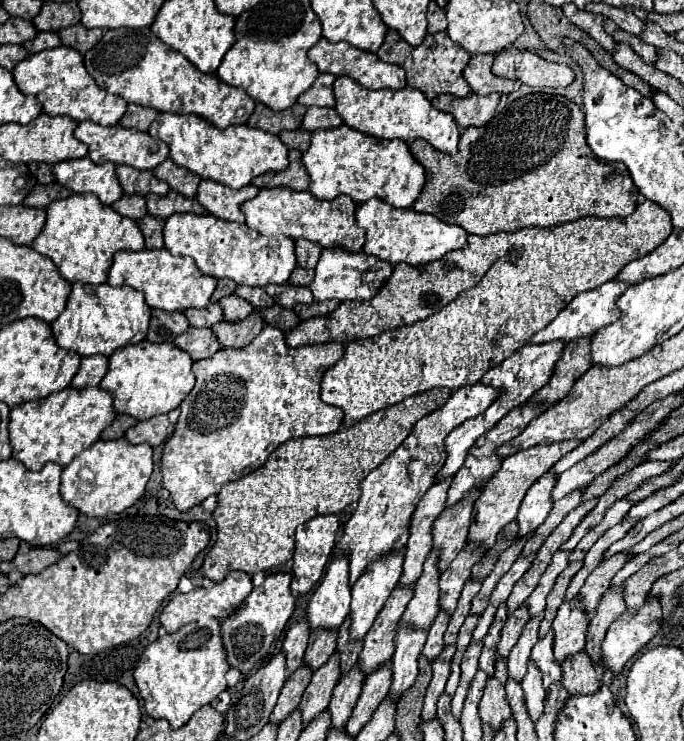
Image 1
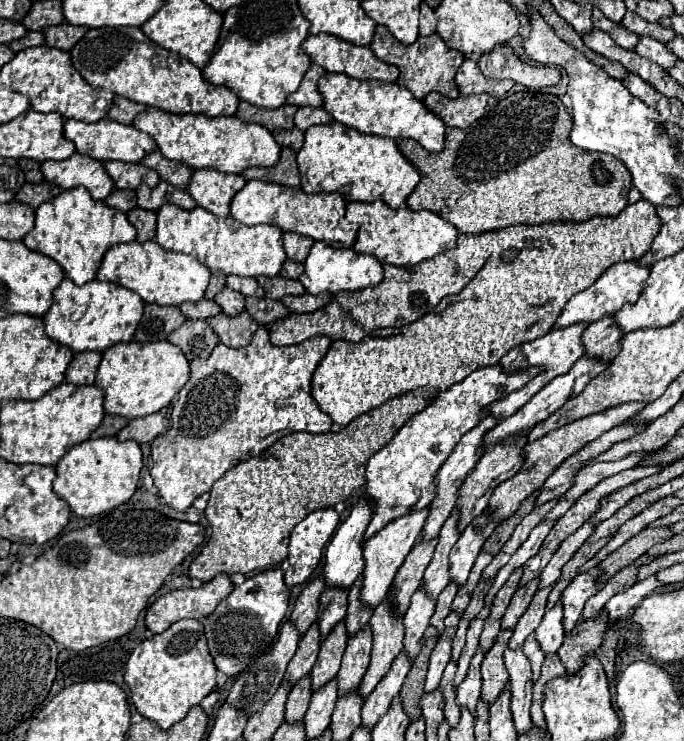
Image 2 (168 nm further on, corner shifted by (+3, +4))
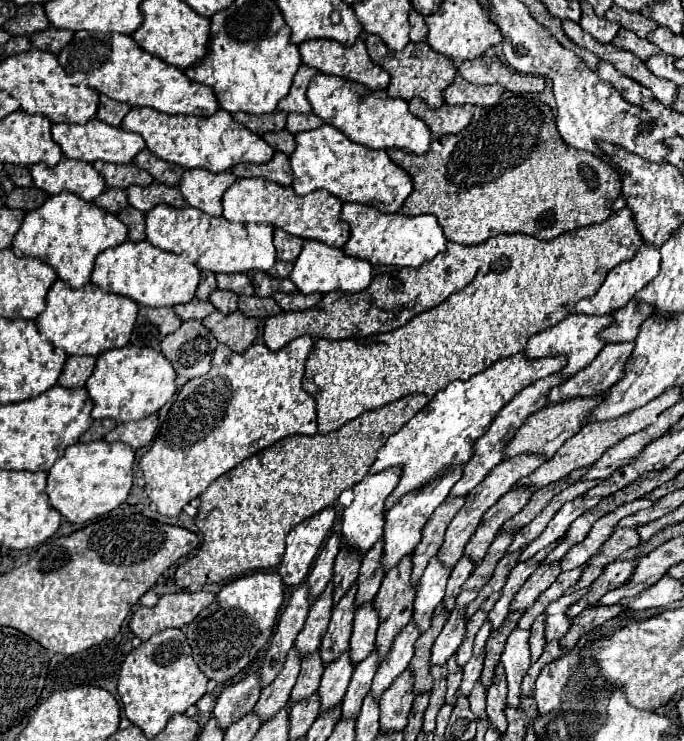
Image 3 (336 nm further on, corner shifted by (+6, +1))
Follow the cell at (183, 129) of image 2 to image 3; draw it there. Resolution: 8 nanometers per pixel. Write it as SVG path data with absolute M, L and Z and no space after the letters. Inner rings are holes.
M132 107L120 125L124 131L142 135L146 147L160 159L182 165L184 169L206 169L212 173L228 171L236 163L268 163L274 155L272 147L256 133L240 127L232 115L218 109L210 117L194 115L166 115L152 107Z

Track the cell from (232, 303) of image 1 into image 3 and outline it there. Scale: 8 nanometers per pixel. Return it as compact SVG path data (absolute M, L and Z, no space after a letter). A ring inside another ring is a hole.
M216 289L212 295L210 295L210 303L222 311L224 315L228 313L234 313L238 309L238 295L234 291L222 291L222 289Z

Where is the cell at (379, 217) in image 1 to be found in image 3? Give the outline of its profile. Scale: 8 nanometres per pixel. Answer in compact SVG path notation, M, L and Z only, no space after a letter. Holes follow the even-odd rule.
M344 203L340 217L350 225L350 239L342 247L346 255L366 259L372 265L396 265L396 267L418 267L432 261L446 247L446 237L434 215L406 217L402 213L386 215L372 205Z

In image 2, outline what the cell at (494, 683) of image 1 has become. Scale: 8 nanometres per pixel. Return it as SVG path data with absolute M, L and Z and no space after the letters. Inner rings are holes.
M501 632L481 664L481 676L483 676L481 700L485 704L493 704L509 682L509 674L507 674L505 664L503 664L503 654L507 650L509 638L511 638L511 632Z

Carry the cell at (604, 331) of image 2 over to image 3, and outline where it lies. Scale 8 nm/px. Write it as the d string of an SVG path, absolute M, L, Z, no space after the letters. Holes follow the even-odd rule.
M636 299L628 301L626 307L620 307L612 311L614 323L608 327L608 331L602 331L602 337L612 343L624 343L624 341L634 341L640 325L652 315L652 307L648 303L636 303Z

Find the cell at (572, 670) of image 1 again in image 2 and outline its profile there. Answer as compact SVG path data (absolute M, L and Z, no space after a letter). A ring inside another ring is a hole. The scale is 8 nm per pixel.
M605 612L599 614L595 620L579 620L573 632L569 632L559 648L559 658L567 668L569 676L575 676L579 668L585 664L585 656L595 654L595 650L603 644L603 634L607 630L607 616Z

